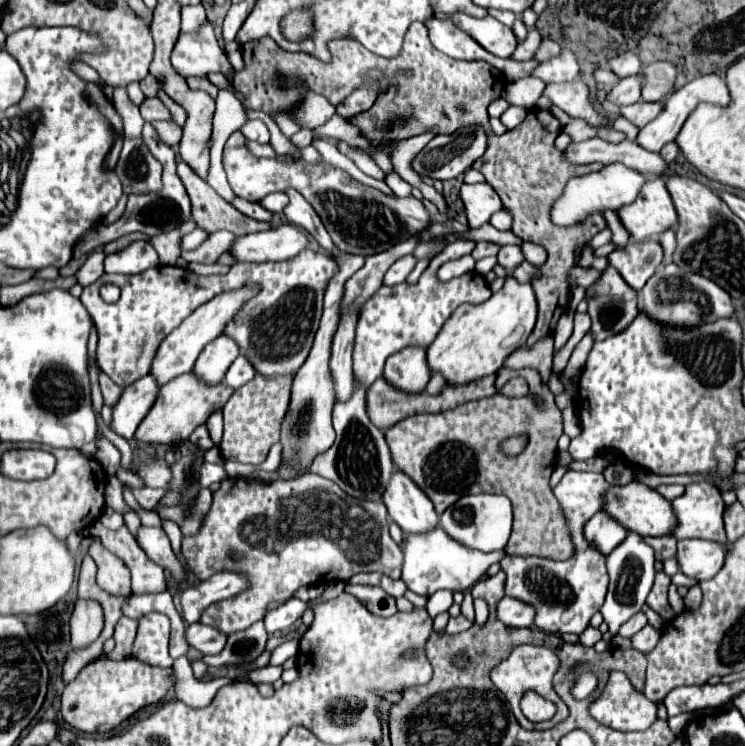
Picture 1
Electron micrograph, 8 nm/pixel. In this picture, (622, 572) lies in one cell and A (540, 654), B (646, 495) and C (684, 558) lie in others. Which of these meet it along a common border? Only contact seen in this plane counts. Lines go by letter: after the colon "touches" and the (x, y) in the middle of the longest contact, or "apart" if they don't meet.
A: apart
B: touches (636, 533)
C: apart

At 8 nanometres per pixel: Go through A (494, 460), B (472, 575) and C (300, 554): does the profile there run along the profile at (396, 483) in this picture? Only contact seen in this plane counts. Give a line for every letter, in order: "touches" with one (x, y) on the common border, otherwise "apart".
A: touches (420, 489)
B: touches (421, 532)
C: touches (386, 510)

